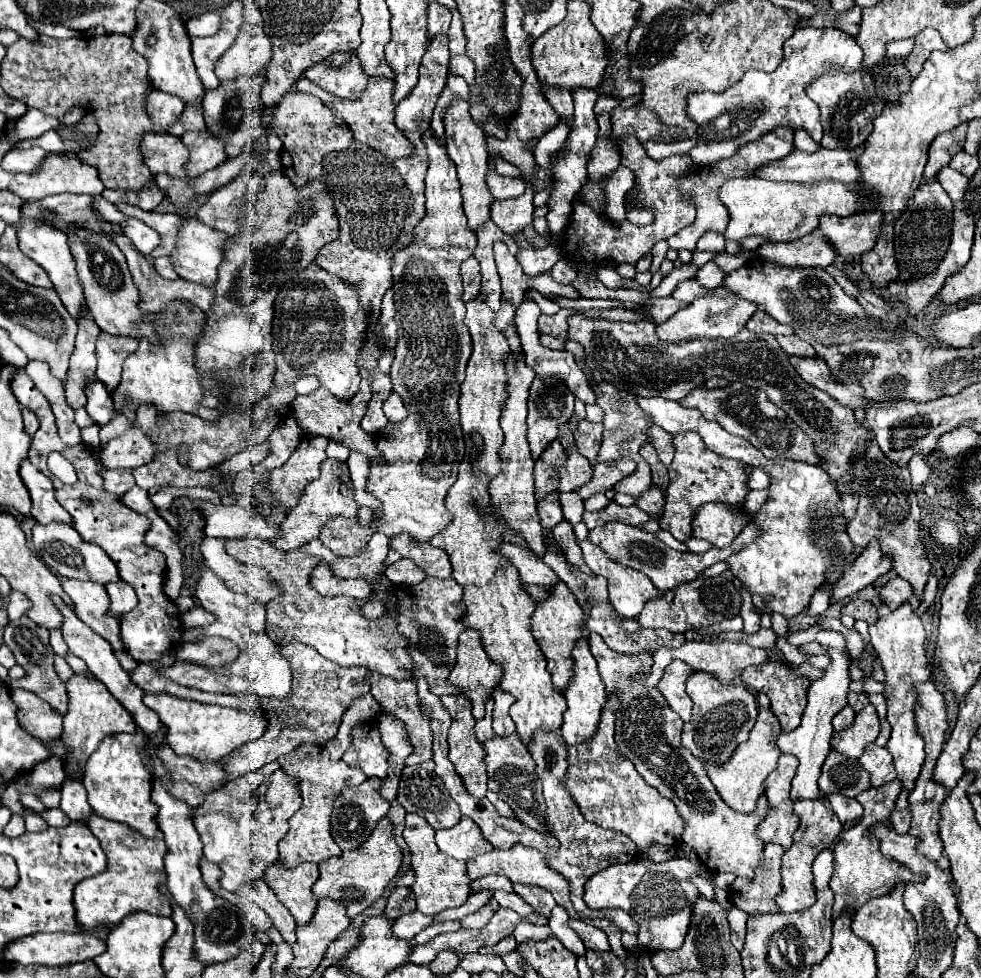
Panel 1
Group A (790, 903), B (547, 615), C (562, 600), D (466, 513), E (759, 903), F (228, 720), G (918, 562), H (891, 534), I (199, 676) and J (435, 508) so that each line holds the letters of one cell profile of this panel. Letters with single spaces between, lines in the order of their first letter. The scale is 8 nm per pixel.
A
B C
D
E
F
G H
I
J

